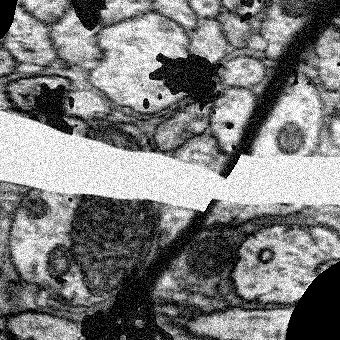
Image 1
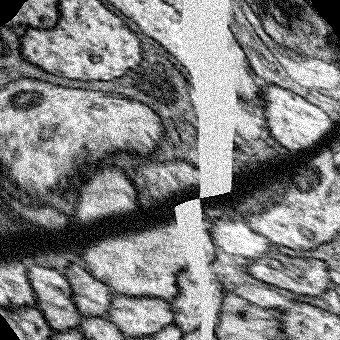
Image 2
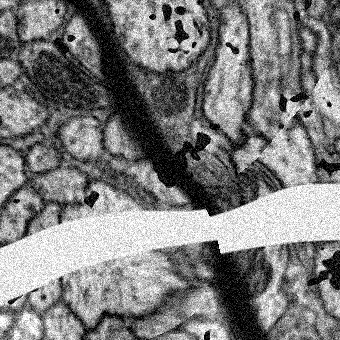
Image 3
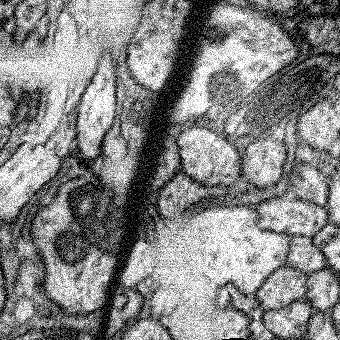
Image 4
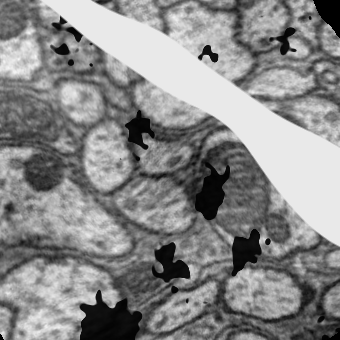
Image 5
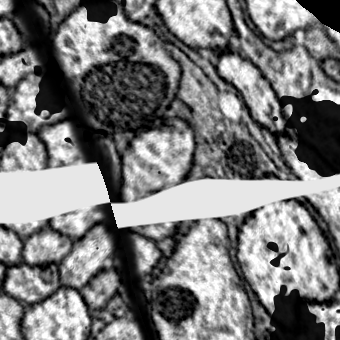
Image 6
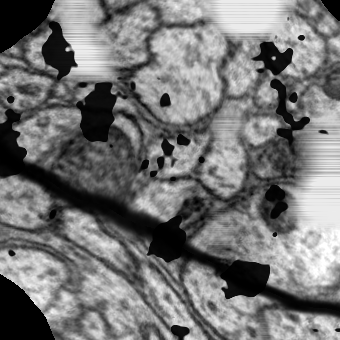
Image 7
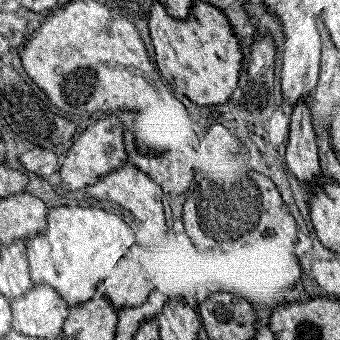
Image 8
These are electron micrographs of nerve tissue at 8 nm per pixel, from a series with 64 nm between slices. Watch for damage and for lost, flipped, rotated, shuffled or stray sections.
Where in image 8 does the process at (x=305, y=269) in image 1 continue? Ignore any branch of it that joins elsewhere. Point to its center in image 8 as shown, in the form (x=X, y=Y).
(x=197, y=64)

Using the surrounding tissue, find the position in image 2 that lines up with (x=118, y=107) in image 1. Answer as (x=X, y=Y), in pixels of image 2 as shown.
(x=207, y=221)

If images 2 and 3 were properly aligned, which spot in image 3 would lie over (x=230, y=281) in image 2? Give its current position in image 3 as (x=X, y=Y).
(x=206, y=321)

